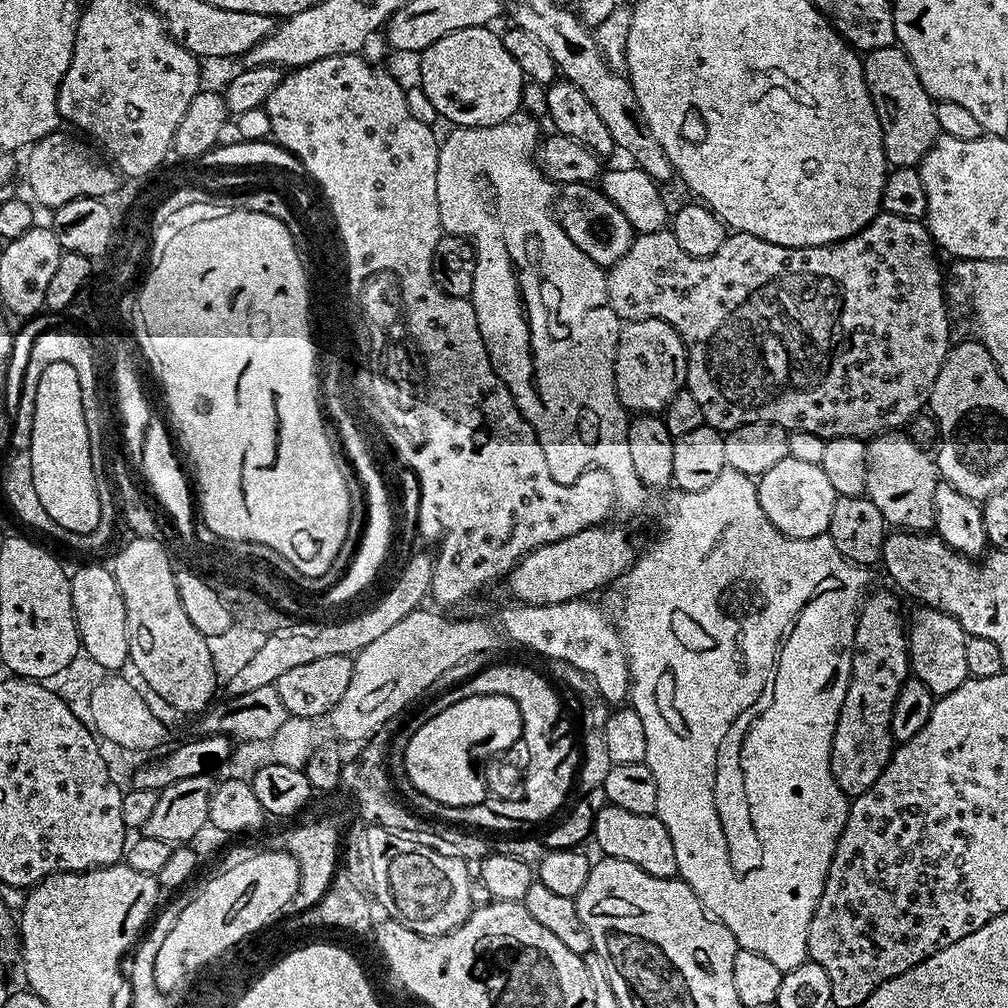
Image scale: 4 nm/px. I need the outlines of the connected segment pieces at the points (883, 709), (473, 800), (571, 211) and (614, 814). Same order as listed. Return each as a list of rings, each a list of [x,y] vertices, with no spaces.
[[[876,592],[870,596],[858,608],[856,632],[852,636],[852,677],[848,680],[846,698],[842,702],[842,710],[838,714],[838,722],[832,735],[832,777],[849,798],[861,796],[870,786],[874,786],[874,782],[888,765],[888,759],[894,751],[890,714],[898,690],[910,676],[908,637],[905,621],[900,621],[900,608],[888,592]]]
[[[487,692],[462,698],[430,718],[410,738],[405,747],[404,766],[409,782],[424,795],[453,809],[483,805],[486,780],[472,765],[472,751],[503,754],[521,739],[523,722],[520,711],[509,696]]]
[[[592,184],[563,185],[559,189],[554,211],[562,230],[566,230],[566,238],[570,238],[570,242],[574,242],[582,254],[586,254],[601,268],[611,268],[618,258],[622,258],[622,254],[626,254],[626,250],[630,250],[634,239],[632,224],[599,187]]]
[[[605,803],[604,809],[595,813],[594,840],[604,856],[634,862],[646,874],[654,878],[673,879],[678,873],[678,854],[674,854],[674,842],[670,842],[670,830],[666,830],[660,817],[646,814],[630,814],[622,806]]]

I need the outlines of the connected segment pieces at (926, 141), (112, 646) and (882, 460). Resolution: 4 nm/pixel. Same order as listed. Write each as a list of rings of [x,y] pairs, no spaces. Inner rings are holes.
[[[899,46],[867,53],[862,63],[864,81],[882,130],[885,161],[892,168],[916,168],[932,149],[932,143],[940,132],[932,97],[922,86],[910,58]]]
[[[88,564],[71,573],[72,609],[76,615],[76,629],[80,631],[82,651],[89,659],[107,670],[118,670],[128,660],[128,627],[126,606],[112,576],[111,567]]]
[[[888,430],[883,434],[877,434],[867,441],[866,450],[866,493],[868,499],[882,510],[882,518],[885,525],[896,530],[907,530],[909,532],[927,533],[934,525],[934,490],[938,483],[938,473],[933,457],[928,456],[912,440],[904,436],[896,436],[895,431]]]

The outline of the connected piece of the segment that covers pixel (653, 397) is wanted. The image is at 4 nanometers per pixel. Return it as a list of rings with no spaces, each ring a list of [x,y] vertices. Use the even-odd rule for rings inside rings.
[[[656,316],[637,318],[621,327],[612,373],[621,408],[632,414],[660,414],[674,394],[685,387],[688,379],[688,352],[674,326]]]

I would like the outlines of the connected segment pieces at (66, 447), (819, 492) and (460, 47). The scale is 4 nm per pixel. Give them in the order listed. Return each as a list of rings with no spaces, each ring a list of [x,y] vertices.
[[[50,362],[46,370],[42,370],[42,378],[36,387],[34,398],[34,426],[32,436],[26,442],[26,451],[33,463],[34,490],[38,501],[46,514],[58,526],[85,535],[98,526],[99,502],[98,490],[95,489],[94,471],[91,465],[90,437],[86,430],[86,419],[82,408],[82,387],[79,386],[78,371],[67,362]]]
[[[788,456],[775,466],[770,466],[770,470],[759,477],[756,489],[758,502],[766,512],[766,518],[789,540],[814,538],[827,533],[830,510],[834,510],[837,494],[820,465],[814,462],[798,462],[798,458]]]
[[[491,27],[467,28],[454,30],[454,34],[446,34],[446,38],[438,38],[434,46],[419,53],[420,80],[418,87],[424,91],[426,98],[434,102],[437,117],[449,120],[449,125],[462,128],[485,128],[511,120],[521,111],[524,99],[526,77],[524,71],[510,58],[510,50],[506,50],[503,39],[492,33]]]

